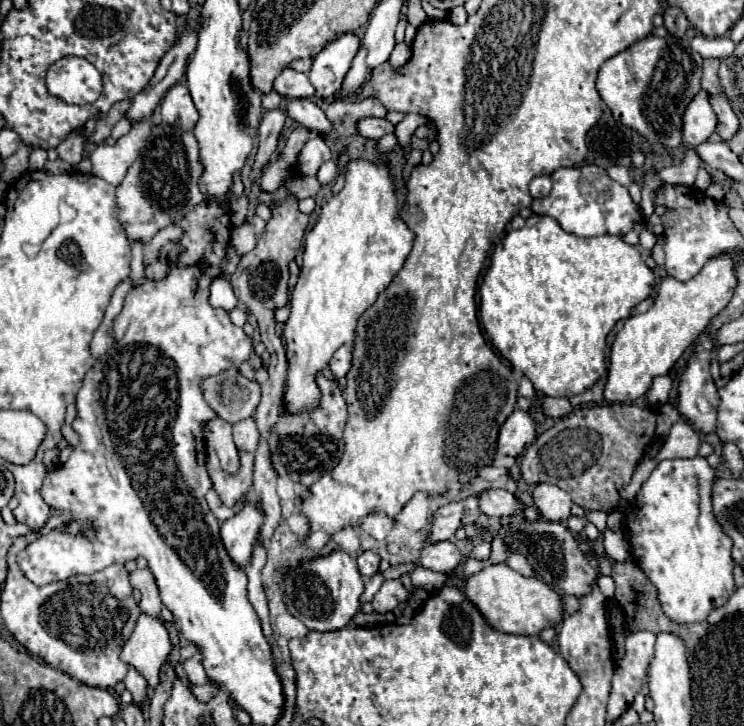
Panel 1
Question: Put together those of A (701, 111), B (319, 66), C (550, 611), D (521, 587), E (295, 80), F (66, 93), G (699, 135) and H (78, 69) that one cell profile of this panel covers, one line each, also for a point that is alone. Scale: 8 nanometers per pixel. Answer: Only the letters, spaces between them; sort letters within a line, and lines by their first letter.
A G
B
C D
E
F H

